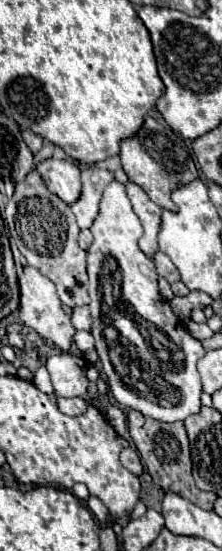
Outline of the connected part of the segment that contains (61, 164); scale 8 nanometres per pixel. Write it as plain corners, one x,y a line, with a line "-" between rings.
45,159
37,165
37,171
45,187
61,197
67,205
73,205
81,195
81,177
79,167
71,159

